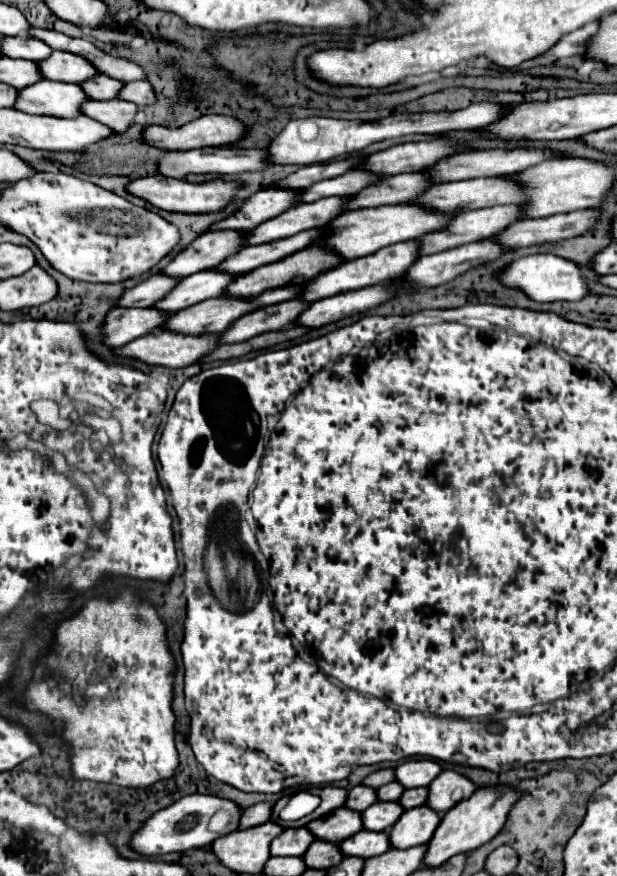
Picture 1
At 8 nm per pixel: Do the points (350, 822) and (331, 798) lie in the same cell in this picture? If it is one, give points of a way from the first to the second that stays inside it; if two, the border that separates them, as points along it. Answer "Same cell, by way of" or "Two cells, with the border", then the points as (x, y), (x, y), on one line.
Two cells, with the border (307, 826), (310, 821), (320, 819), (320, 817), (325, 817), (326, 815), (332, 813), (332, 811), (335, 811), (336, 809), (345, 806)

